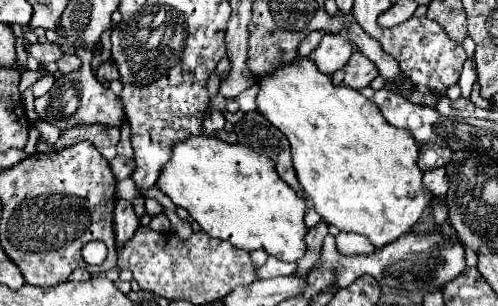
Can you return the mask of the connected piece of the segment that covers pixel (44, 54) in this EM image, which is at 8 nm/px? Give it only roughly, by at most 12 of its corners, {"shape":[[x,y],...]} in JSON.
{"shape":[[37,41],[29,51],[41,65],[63,55],[57,43]]}

